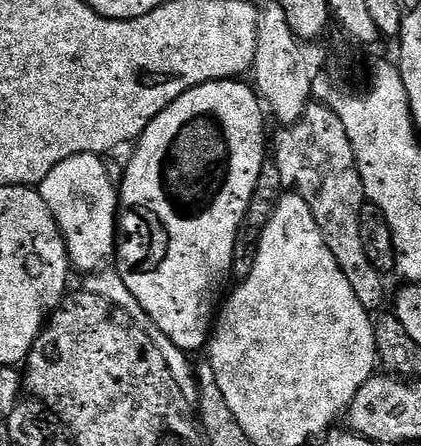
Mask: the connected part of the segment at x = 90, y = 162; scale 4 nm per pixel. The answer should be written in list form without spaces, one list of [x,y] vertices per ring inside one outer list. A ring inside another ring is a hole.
[[[79,154],[59,162],[39,186],[47,210],[55,218],[74,269],[92,274],[114,259],[117,251],[119,188],[101,156]]]

